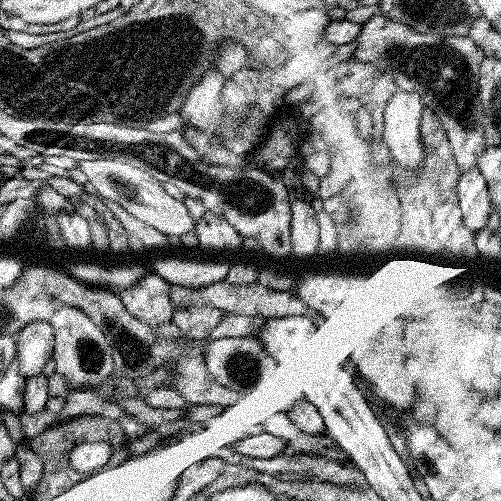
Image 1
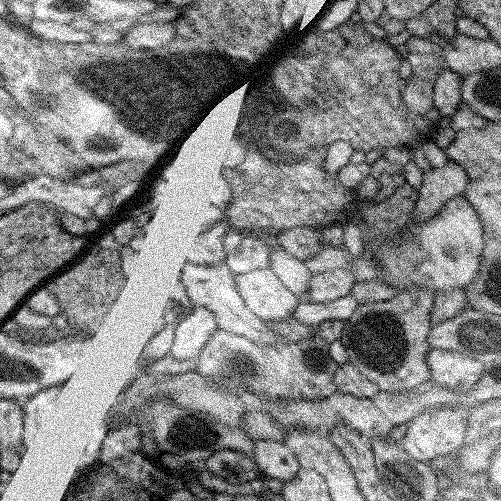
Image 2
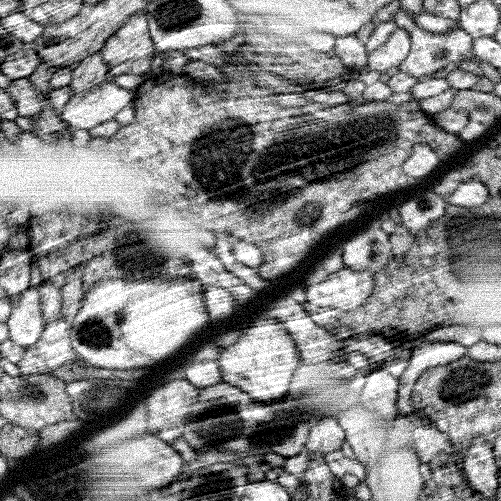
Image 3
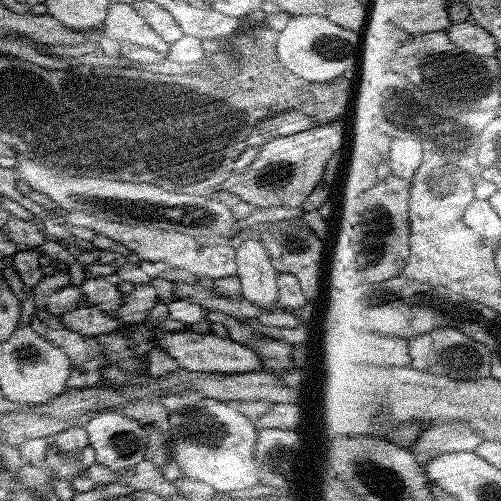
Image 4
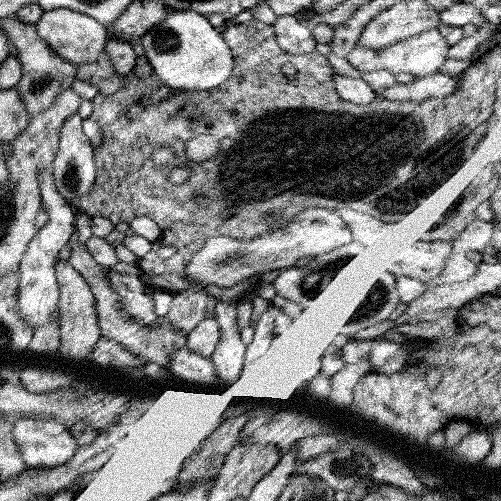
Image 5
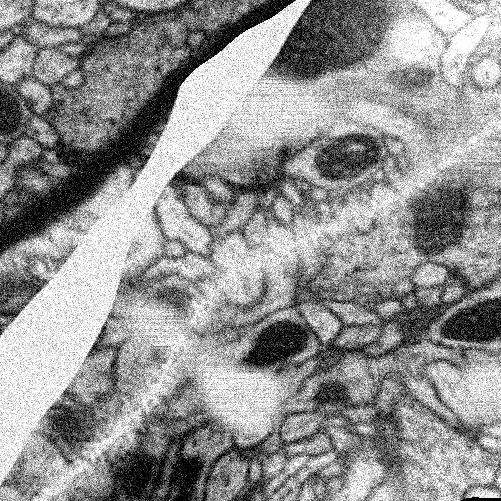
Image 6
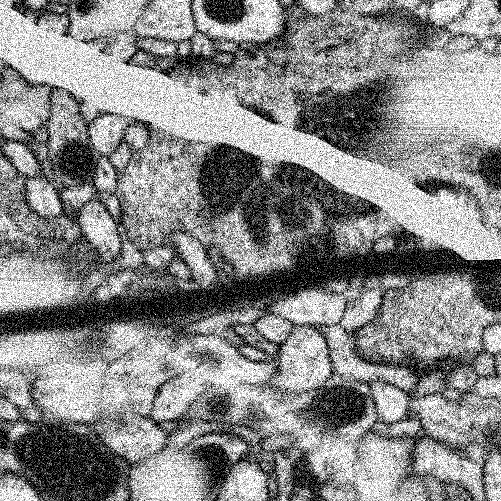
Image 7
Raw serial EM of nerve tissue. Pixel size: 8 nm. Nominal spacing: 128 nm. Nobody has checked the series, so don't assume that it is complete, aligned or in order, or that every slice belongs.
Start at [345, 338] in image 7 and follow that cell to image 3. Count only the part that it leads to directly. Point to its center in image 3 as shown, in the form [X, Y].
[314, 343]

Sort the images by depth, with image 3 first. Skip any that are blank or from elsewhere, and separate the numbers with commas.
3, 7, 6, 2, 5, 1, 4

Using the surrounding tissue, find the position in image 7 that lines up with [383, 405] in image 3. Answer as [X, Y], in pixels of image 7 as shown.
[397, 428]

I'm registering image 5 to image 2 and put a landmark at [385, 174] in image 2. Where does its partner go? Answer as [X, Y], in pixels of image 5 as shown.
[106, 246]

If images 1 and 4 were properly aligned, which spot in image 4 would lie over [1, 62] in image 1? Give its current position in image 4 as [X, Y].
[25, 88]

